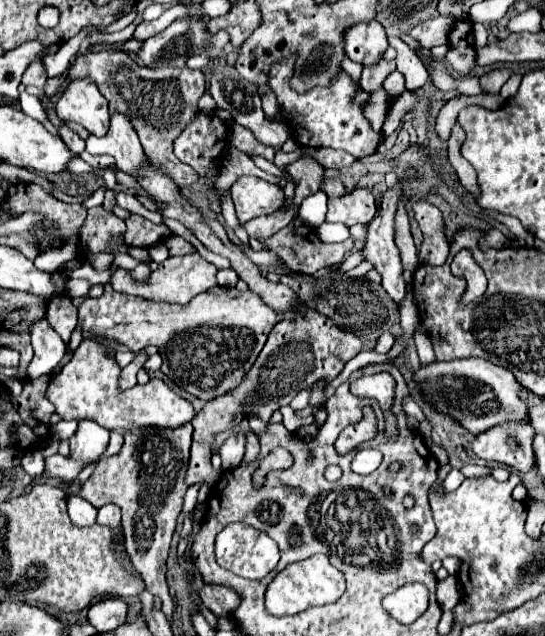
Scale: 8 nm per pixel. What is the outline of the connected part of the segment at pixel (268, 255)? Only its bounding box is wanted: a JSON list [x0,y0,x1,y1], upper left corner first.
[242,249,286,273]

